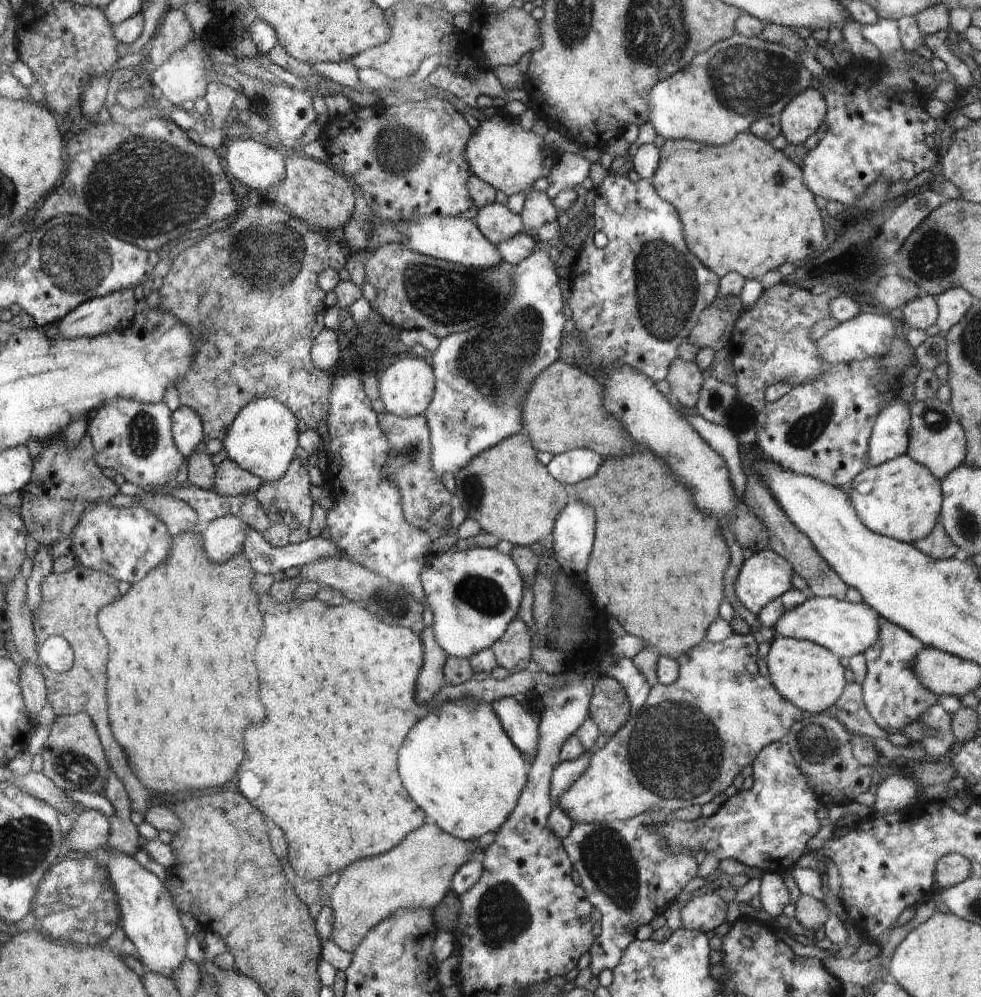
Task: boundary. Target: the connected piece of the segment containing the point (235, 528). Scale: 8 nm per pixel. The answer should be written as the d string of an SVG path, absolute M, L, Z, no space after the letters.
M226 515L212 519L206 531L201 534L206 554L216 562L226 562L234 555L243 552L243 542L248 534L247 523L242 522L236 515Z

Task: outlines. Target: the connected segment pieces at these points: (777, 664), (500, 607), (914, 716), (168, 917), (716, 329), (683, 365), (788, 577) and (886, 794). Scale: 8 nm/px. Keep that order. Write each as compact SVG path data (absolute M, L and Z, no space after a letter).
M776 636L765 659L769 679L782 698L808 715L825 712L841 697L847 685L840 658L812 641Z
M478 547L463 551L432 552L421 570L421 585L433 612L433 631L449 656L469 659L491 648L516 618L524 584L513 558L498 549Z
M884 617L878 619L879 633L878 638L864 652L867 664L867 673L861 682L863 701L870 716L875 720L877 728L883 728L885 731L892 733L902 733L907 724L918 721L919 718L932 706L937 704L938 695L924 687L915 675L915 658L924 648L928 647L920 642L913 634L910 634L902 627L888 622Z
M104 847L92 855L108 870L119 898L120 925L137 950L146 971L174 976L186 958L186 932L178 918L173 895L158 882L158 875L146 870L136 858Z
M738 296L716 297L700 313L688 340L698 348L710 347L713 351L726 348L732 329L744 310Z
M676 357L665 379L670 384L671 398L684 410L693 411L705 381L695 361L684 362Z
M772 549L748 554L735 581L740 602L758 614L771 600L779 599L792 586L793 568Z
M892 774L889 775L881 784L878 785L876 795L876 804L874 808L880 814L892 814L902 811L914 804L920 803L920 798L916 797L918 793L918 784L913 777Z

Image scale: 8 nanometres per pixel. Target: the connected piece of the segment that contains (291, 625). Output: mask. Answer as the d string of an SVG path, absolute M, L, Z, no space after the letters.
M269 592L261 595L262 610L266 610L266 638L262 638L262 646L258 646L258 674L262 674L262 698L266 698L266 706L270 706L270 718L266 718L264 724L252 726L250 730L246 730L246 758L238 769L239 790L262 814L270 818L274 826L283 830L286 842L288 842L288 860L290 860L290 866L296 872L298 879L307 883L319 881L321 878L334 878L334 874L341 875L342 871L354 861L388 853L396 845L400 845L413 830L420 829L426 823L425 811L414 802L409 791L406 792L400 782L398 768L396 768L396 754L398 754L398 748L402 746L406 734L421 718L427 715L430 708L436 708L443 702L456 701L466 697L491 704L499 699L519 697L526 690L538 685L538 674L541 667L538 663L530 662L524 670L509 674L502 680L496 680L489 676L484 680L472 678L458 686L445 685L430 705L419 705L415 701L417 678L424 666L424 643L421 641L420 635L409 628L384 622L366 610L366 607L352 600L346 600L342 605L330 605L323 603L318 598L307 601L293 599L288 602L278 602Z

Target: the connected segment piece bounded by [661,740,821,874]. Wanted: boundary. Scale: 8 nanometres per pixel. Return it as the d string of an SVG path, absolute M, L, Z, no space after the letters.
M780 740L771 742L768 746L765 746L753 760L753 786L749 790L738 791L735 795L728 798L728 800L719 808L719 810L708 817L698 817L695 820L687 821L678 819L675 814L668 815L669 819L661 826L661 832L667 841L669 850L676 854L685 851L690 855L696 855L696 852L706 852L706 854L713 854L718 858L719 861L722 859L730 859L741 862L746 867L760 868L764 873L778 873L783 874L790 870L791 867L795 866L795 862L808 850L806 842L810 840L821 828L820 821L816 817L816 811L820 807L820 803L817 801L817 794L814 794L812 787L807 783L806 777L799 771L796 766L794 757L792 756L791 750L787 745L786 741Z

